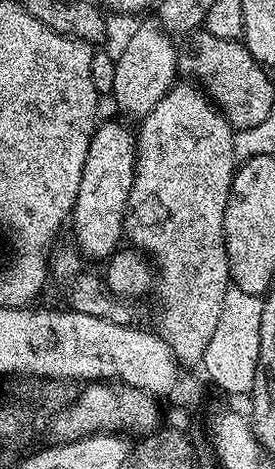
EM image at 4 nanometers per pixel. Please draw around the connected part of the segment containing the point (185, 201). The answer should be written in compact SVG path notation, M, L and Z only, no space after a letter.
M196 83L174 84L163 99L155 103L153 110L140 118L139 125L141 130L138 128L135 133L137 166L125 208L123 237L132 248L148 255L155 266L156 332L173 348L182 366L200 366L205 360L207 343L211 343L211 335L215 335L219 315L223 315L223 299L227 299L231 287L223 219L235 172L235 130Z

